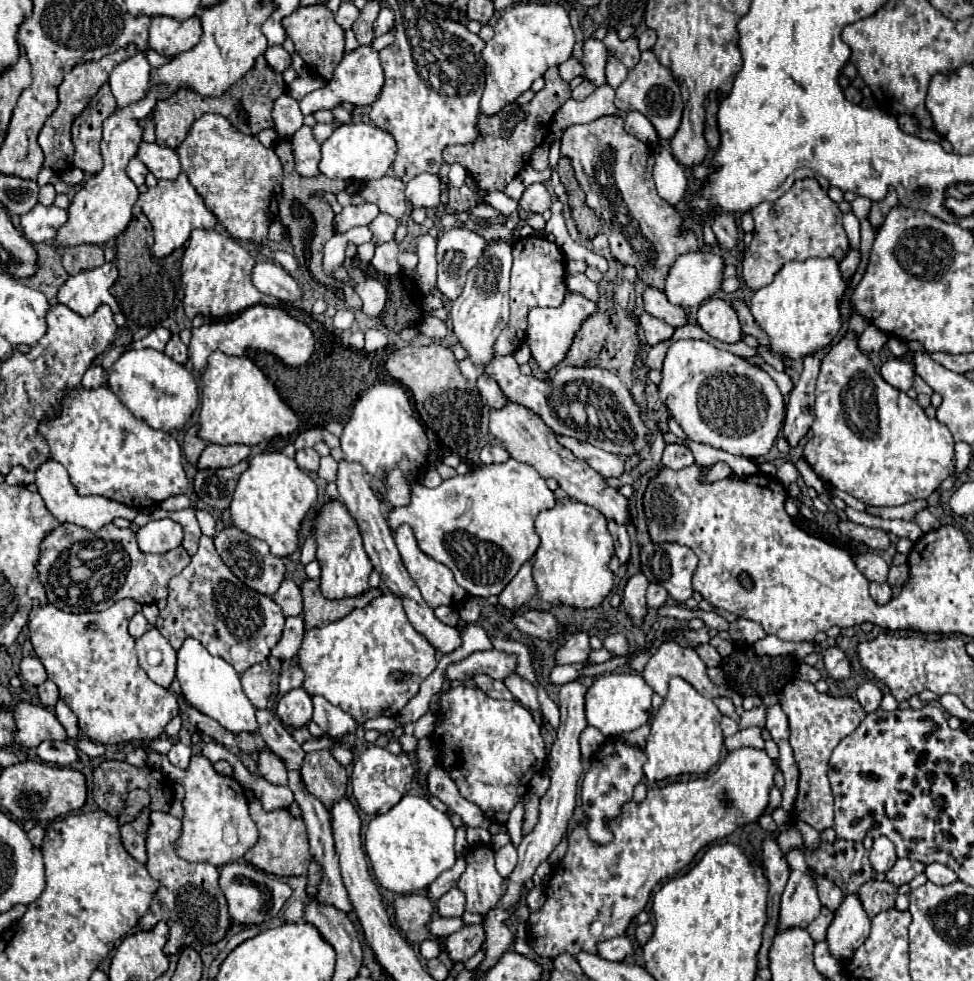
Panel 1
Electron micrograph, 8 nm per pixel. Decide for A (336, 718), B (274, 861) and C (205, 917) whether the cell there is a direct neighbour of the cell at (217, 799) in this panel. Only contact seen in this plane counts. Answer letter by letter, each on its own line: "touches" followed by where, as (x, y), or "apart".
A: apart
B: touches (256, 827)
C: touches (184, 858)

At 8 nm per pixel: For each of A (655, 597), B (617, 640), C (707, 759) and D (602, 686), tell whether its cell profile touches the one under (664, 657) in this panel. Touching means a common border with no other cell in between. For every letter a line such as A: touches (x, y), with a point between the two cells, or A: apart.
A: apart
B: apart
C: touches (689, 684)
D: touches (647, 683)

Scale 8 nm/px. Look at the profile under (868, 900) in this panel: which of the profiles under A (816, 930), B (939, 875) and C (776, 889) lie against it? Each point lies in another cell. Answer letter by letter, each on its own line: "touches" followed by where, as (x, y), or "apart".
A: apart
B: apart
C: apart

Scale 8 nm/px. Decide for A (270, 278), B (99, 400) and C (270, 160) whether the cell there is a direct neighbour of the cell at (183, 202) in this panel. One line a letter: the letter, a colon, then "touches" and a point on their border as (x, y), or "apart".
A: apart
B: apart
C: touches (201, 198)

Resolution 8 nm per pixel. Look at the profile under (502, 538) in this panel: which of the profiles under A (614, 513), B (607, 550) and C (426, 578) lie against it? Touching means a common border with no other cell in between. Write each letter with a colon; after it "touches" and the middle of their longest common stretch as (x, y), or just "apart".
A: touches (528, 464)
B: touches (537, 531)
C: touches (431, 556)

